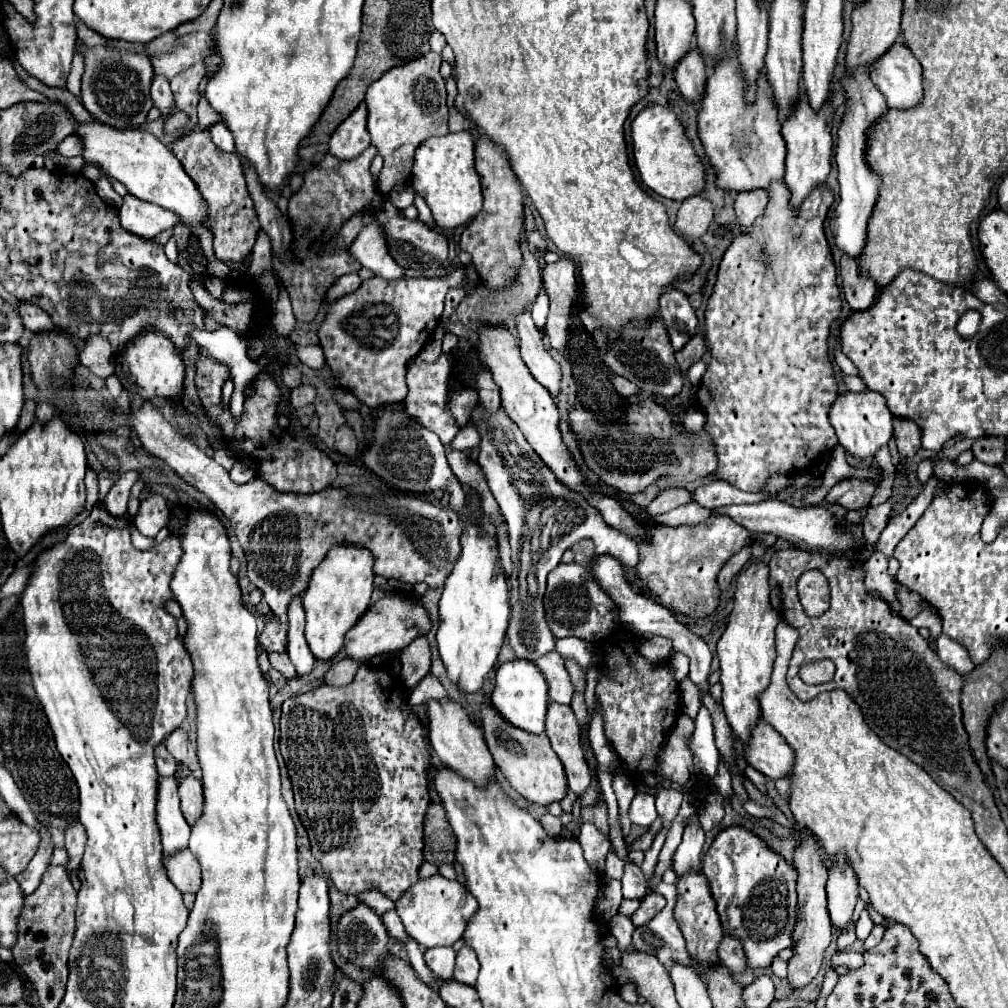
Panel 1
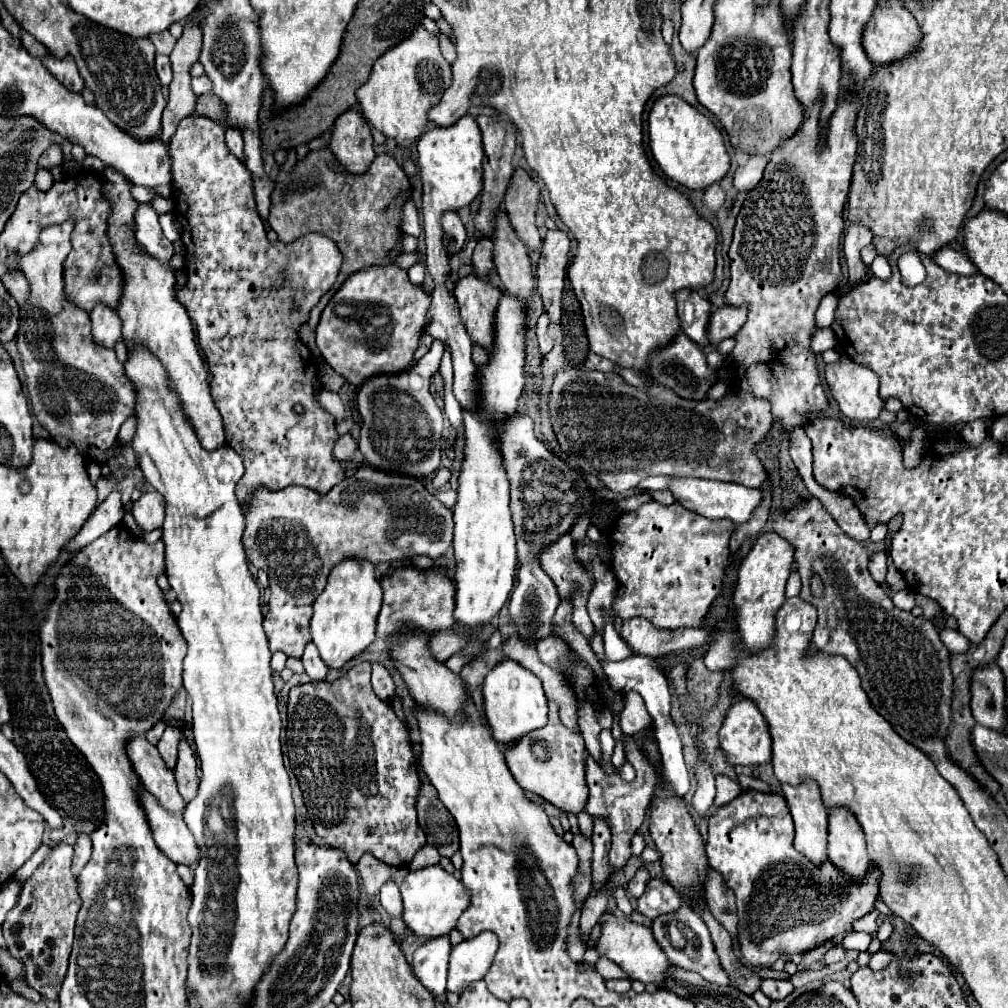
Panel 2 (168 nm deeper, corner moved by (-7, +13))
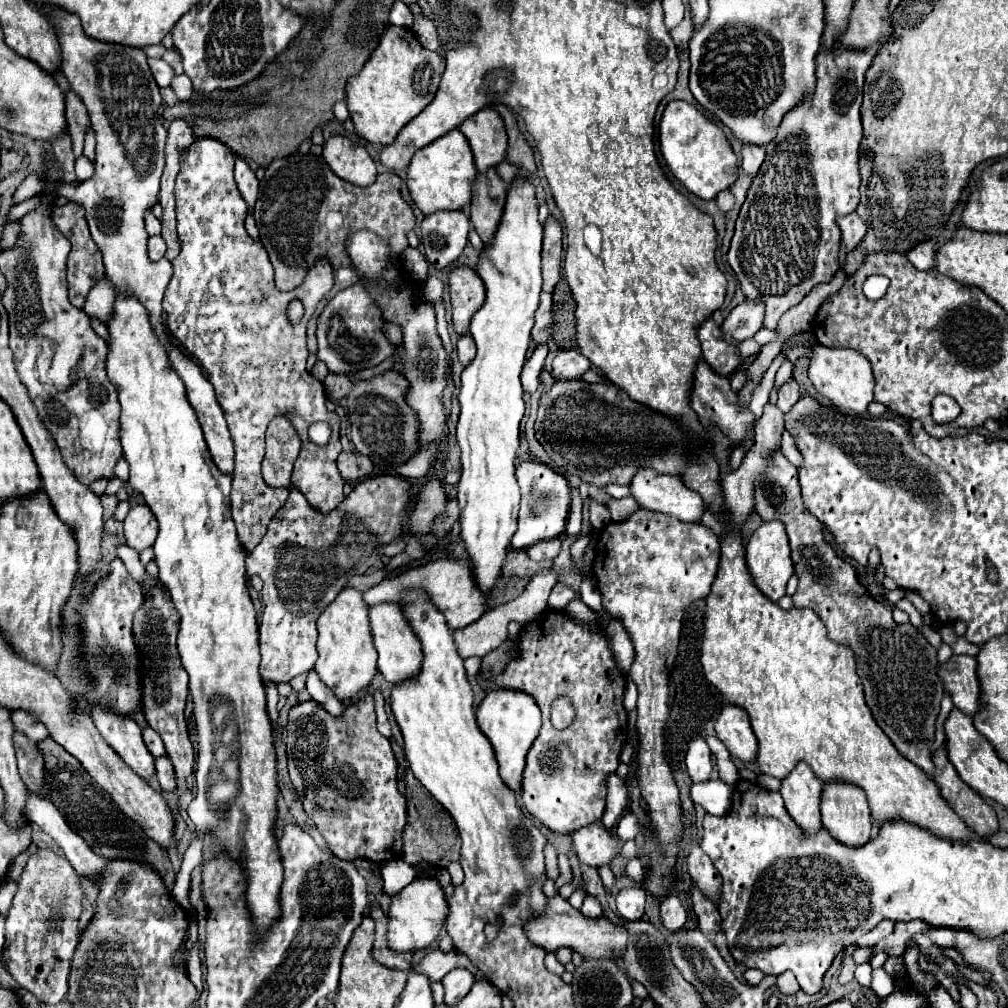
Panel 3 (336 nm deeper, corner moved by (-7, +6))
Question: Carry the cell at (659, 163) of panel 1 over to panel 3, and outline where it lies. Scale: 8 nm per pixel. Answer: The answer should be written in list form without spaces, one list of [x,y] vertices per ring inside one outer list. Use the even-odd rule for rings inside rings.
[[[671,100],[667,104],[659,126],[659,148],[675,178],[691,194],[703,200],[713,200],[721,190],[729,188],[737,180],[737,156],[727,142],[725,132],[689,102]]]

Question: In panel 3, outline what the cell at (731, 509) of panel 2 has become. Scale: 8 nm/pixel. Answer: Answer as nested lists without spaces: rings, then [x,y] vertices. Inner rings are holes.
[[[641,466],[635,476],[631,478],[631,496],[635,498],[635,502],[639,504],[639,508],[651,510],[651,512],[661,512],[667,516],[675,516],[681,522],[697,522],[701,518],[701,514],[705,512],[705,504],[701,500],[701,496],[689,488],[685,488],[685,484],[681,484],[681,480],[677,476],[671,474],[661,474],[653,468],[645,468]]]

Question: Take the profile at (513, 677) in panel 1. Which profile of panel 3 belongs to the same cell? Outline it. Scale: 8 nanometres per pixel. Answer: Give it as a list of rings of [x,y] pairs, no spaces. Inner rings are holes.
[[[491,690],[477,708],[477,724],[481,732],[489,738],[495,758],[499,764],[499,774],[503,782],[515,792],[521,792],[521,780],[525,770],[525,756],[539,734],[541,728],[541,710],[537,708],[531,696],[513,690]]]

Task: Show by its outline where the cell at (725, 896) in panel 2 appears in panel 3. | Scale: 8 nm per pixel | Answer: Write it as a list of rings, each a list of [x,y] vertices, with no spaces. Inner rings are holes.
[[[695,844],[687,856],[687,870],[691,880],[701,888],[701,892],[713,902],[719,902],[719,888],[721,888],[721,878],[717,876],[717,870],[713,868],[711,860],[707,854],[701,850],[699,844]]]

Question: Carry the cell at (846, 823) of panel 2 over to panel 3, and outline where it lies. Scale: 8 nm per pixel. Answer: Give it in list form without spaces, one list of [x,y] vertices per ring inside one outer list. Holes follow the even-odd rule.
[[[825,782],[821,792],[821,816],[823,826],[831,832],[833,838],[841,840],[841,844],[849,846],[861,846],[871,838],[873,826],[871,826],[871,810],[867,804],[867,796],[863,788],[849,784],[849,782]]]

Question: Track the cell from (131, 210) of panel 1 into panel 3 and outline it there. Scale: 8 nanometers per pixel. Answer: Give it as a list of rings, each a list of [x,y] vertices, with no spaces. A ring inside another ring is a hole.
[[[151,236],[147,244],[147,252],[151,260],[161,260],[165,256],[165,240],[161,236]]]

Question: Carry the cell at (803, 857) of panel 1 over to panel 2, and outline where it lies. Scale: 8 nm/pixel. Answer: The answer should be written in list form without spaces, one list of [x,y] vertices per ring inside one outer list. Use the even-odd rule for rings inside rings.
[[[809,781],[809,785],[799,785],[797,789],[793,789],[791,785],[785,785],[781,783],[781,789],[783,789],[783,795],[785,795],[785,801],[789,805],[789,811],[793,815],[793,821],[795,821],[795,849],[799,853],[803,853],[813,865],[821,865],[825,859],[827,859],[827,819],[829,819],[829,813],[827,809],[823,807],[821,803],[821,793],[817,789],[817,785],[813,785],[813,781]]]

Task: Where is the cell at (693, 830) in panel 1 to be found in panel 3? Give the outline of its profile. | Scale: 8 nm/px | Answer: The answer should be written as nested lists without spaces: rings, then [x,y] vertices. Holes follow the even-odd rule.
[[[695,738],[695,740],[689,744],[685,762],[687,762],[687,768],[689,768],[689,774],[691,774],[691,780],[693,780],[693,782],[709,780],[713,762],[711,762],[709,746],[707,746],[707,742],[705,742],[703,738]]]

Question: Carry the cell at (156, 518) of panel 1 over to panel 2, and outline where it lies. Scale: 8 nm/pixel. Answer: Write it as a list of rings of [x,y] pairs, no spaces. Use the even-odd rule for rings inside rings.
[[[157,491],[143,493],[141,499],[135,501],[131,507],[135,521],[143,531],[159,529],[163,525],[163,515],[165,515],[163,511],[165,511],[165,499]]]

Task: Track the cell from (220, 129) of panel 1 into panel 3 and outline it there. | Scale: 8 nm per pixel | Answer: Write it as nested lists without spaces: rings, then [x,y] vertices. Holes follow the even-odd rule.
[[[235,158],[235,182],[243,200],[249,206],[253,206],[257,200],[257,192],[259,192],[259,180],[255,178],[255,172],[247,166],[245,160]]]

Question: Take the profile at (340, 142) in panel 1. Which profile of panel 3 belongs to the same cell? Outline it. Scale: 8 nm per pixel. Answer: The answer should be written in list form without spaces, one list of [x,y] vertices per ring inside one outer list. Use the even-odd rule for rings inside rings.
[[[329,138],[323,146],[323,158],[339,178],[355,186],[369,186],[377,178],[377,168],[369,152],[349,138]]]

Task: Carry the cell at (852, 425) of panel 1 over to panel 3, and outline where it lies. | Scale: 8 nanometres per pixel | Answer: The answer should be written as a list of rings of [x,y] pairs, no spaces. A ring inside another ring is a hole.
[[[815,344],[811,346],[813,354],[809,356],[809,380],[819,390],[819,394],[827,396],[833,406],[849,414],[865,414],[867,406],[873,402],[875,378],[871,374],[869,360],[853,348],[829,348]]]

